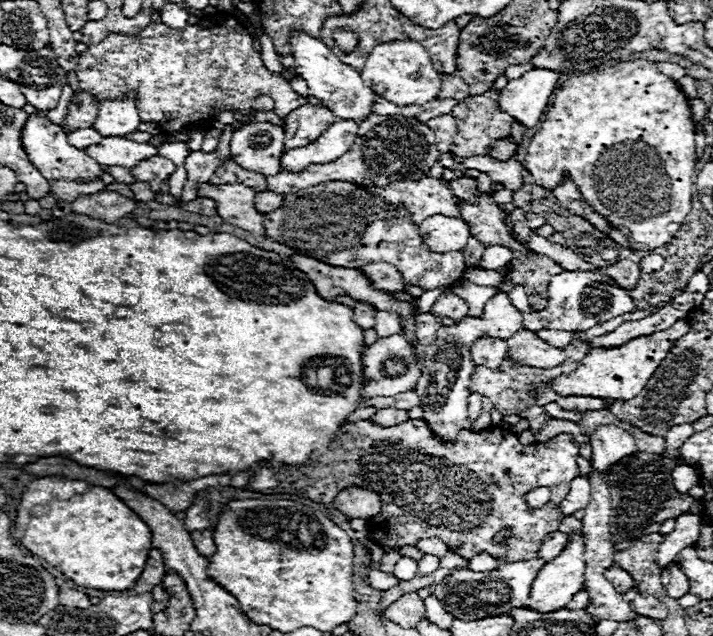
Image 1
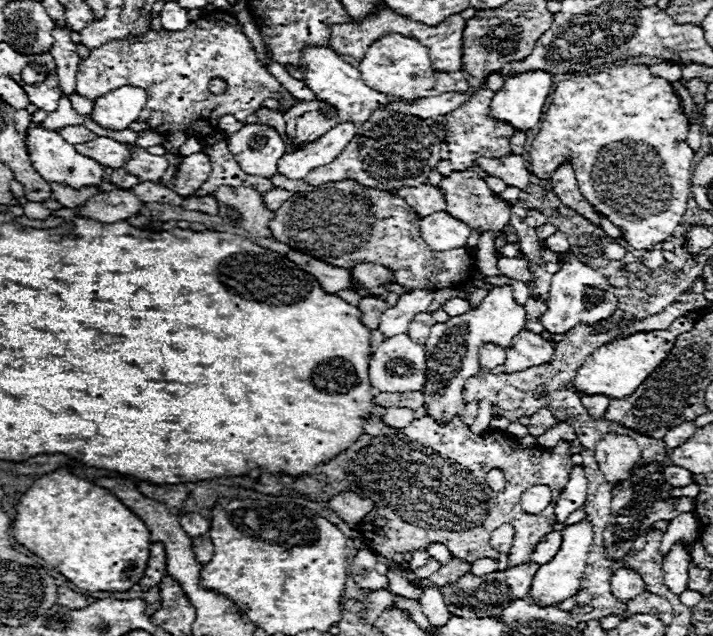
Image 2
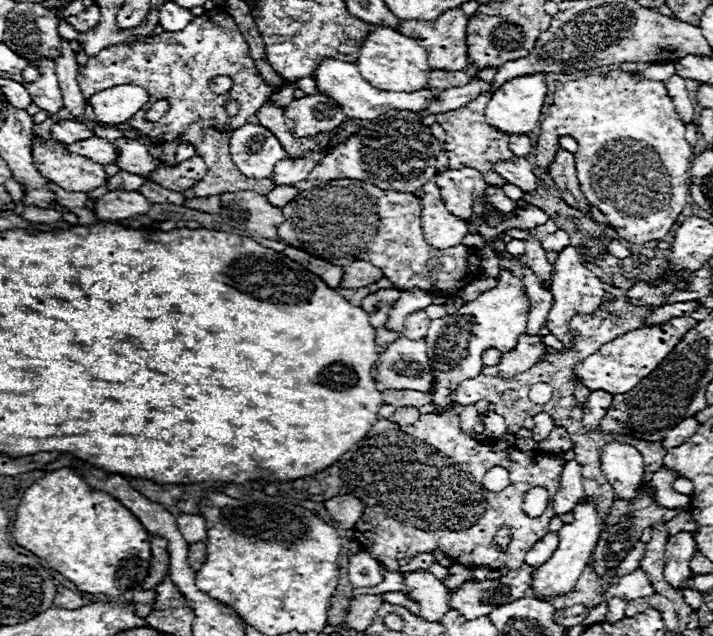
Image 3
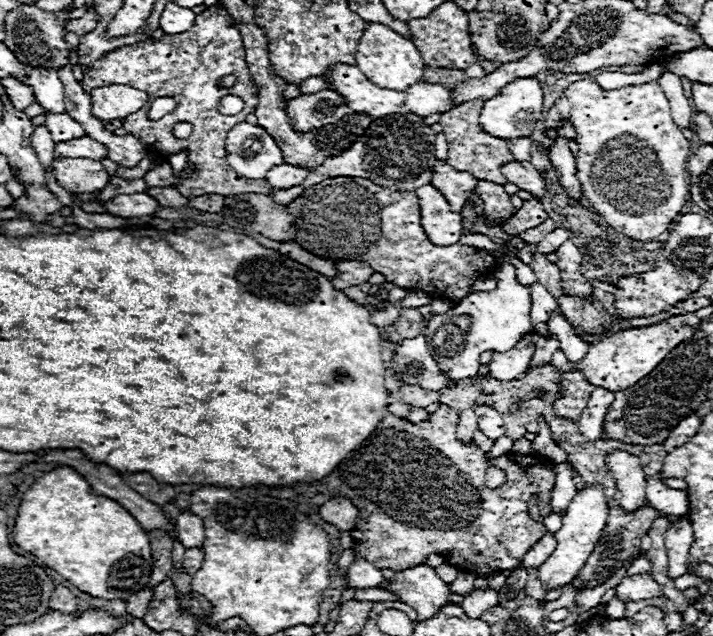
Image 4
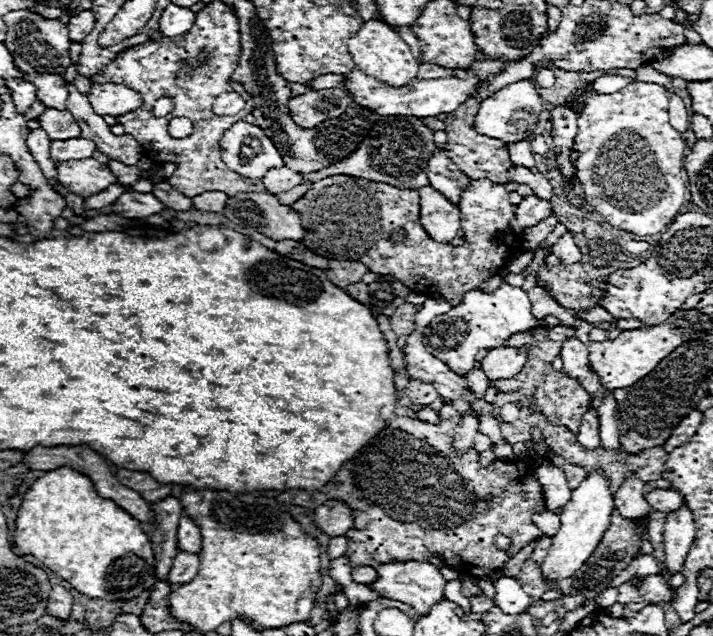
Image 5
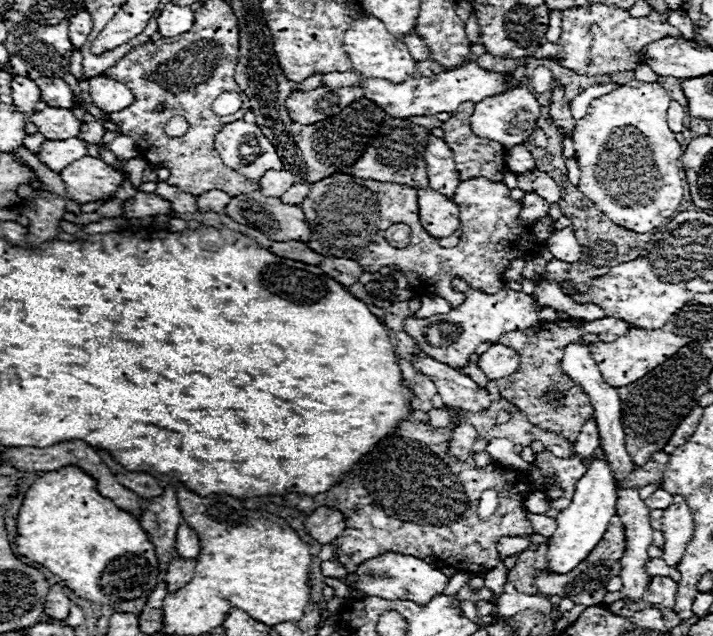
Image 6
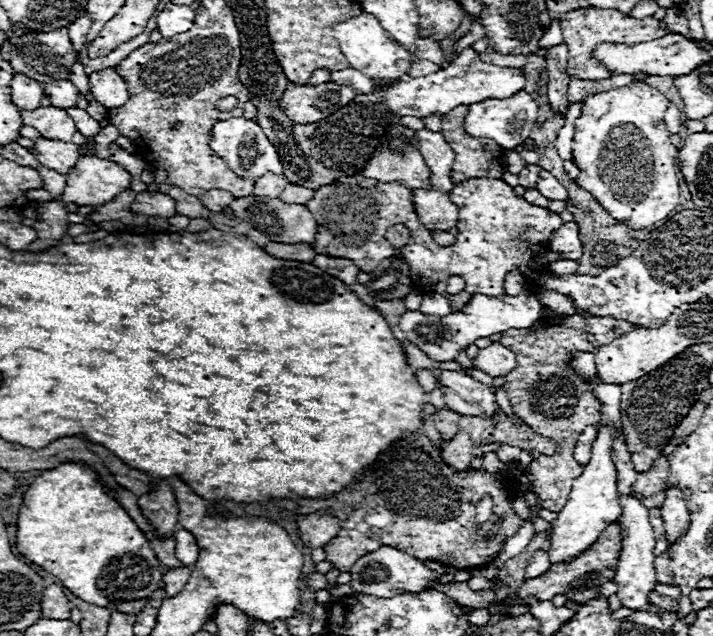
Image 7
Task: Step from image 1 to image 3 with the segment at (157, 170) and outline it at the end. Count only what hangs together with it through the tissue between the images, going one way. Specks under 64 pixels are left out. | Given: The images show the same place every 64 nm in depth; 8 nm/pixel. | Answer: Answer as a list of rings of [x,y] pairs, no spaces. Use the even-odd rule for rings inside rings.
[[[120,138],[112,140],[112,144],[118,148],[118,166],[130,174],[148,178],[152,170],[156,170],[162,162],[148,154],[146,146],[132,140],[132,138]]]

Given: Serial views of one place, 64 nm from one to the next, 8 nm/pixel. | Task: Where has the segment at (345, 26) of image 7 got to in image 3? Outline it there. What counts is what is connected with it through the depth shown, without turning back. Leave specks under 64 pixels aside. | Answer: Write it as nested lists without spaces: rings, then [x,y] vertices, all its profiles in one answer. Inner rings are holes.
[[[376,26],[364,46],[360,48],[358,68],[362,78],[370,82],[370,86],[378,86],[378,90],[394,90],[394,92],[414,92],[428,88],[428,52],[414,40],[392,28]]]

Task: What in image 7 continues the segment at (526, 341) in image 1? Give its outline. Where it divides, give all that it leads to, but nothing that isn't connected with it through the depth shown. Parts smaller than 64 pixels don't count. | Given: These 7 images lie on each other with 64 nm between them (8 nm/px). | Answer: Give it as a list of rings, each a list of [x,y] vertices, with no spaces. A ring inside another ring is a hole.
[[[494,342],[492,346],[478,350],[478,356],[474,358],[474,366],[492,378],[498,378],[498,376],[506,376],[506,374],[510,374],[510,370],[514,370],[516,356],[502,344]]]

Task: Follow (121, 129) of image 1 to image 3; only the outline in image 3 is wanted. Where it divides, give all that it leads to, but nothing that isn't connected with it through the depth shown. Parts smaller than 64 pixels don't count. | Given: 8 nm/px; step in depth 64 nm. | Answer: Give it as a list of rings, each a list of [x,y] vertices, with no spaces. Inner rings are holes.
[[[132,84],[102,90],[90,98],[94,116],[104,124],[124,124],[148,102],[146,90]]]

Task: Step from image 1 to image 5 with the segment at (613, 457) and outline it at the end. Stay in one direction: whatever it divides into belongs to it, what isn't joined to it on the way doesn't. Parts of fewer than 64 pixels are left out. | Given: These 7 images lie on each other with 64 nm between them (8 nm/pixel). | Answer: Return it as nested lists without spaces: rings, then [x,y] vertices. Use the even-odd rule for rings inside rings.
[[[630,474],[614,494],[614,504],[624,518],[640,520],[652,512],[652,508],[648,506],[642,494],[642,488],[644,488],[644,482],[636,474]]]

